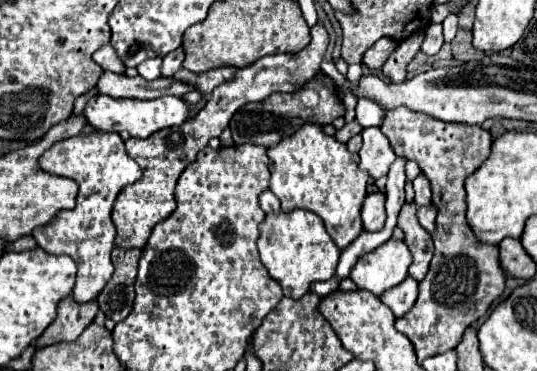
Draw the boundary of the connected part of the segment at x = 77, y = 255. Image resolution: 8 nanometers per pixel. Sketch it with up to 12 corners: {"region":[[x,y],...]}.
{"region":[[116,132],[78,134],[40,156],[78,182],[76,208],[34,238],[78,266],[74,300],[100,294],[114,266],[112,204],[140,180]]}

